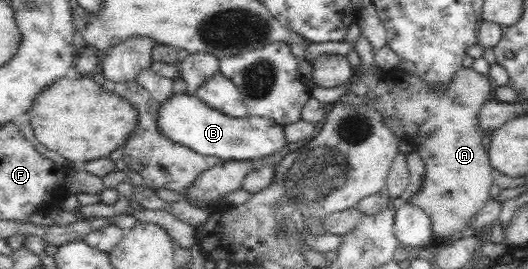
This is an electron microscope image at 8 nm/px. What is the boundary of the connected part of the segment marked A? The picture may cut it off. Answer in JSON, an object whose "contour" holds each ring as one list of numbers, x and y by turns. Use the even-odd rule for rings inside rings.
{"contour":[[375,63,362,80,368,88,366,98,381,115,401,119,405,136,414,139,415,151,425,163,422,187,409,197,409,204,427,213,439,244,458,238,491,198,492,168,478,126,480,107,492,93,488,75,462,67,448,86,432,89,416,73,397,68,385,71]]}

